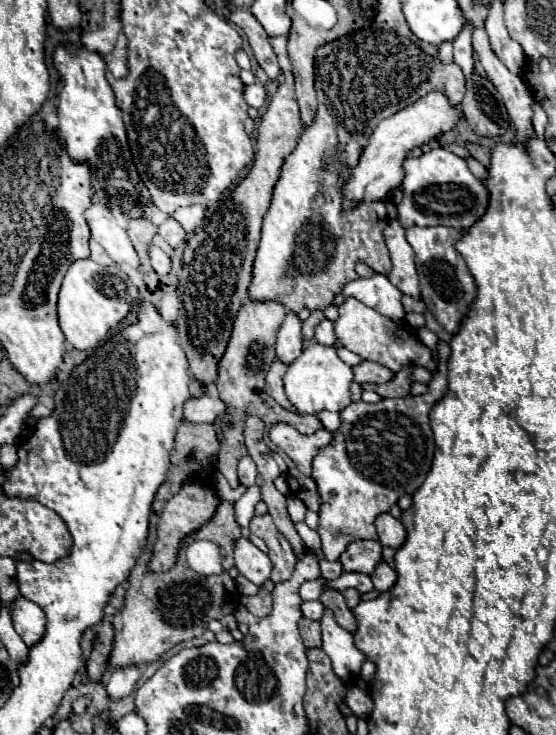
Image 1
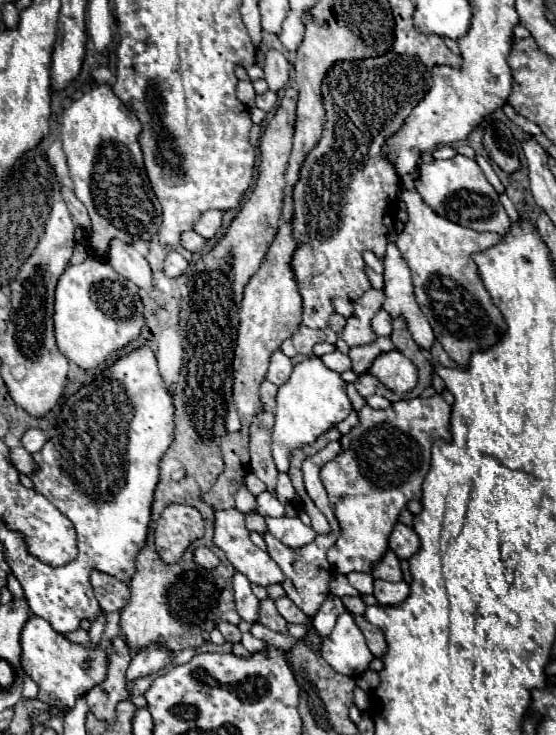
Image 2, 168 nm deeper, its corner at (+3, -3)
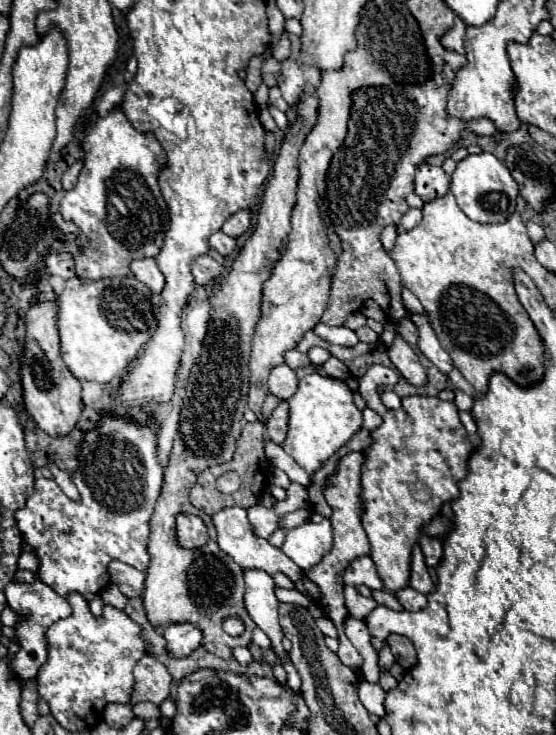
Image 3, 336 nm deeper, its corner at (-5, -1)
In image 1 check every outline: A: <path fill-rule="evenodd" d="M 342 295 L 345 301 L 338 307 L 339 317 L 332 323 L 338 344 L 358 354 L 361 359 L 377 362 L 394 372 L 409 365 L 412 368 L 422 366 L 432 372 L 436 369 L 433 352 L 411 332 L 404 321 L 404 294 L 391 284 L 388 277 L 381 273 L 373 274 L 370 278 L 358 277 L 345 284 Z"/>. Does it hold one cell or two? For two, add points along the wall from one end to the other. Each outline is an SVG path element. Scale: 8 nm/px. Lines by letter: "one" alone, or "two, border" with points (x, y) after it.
A: two, border (345, 298), (355, 297), (385, 316), (395, 321), (403, 321)

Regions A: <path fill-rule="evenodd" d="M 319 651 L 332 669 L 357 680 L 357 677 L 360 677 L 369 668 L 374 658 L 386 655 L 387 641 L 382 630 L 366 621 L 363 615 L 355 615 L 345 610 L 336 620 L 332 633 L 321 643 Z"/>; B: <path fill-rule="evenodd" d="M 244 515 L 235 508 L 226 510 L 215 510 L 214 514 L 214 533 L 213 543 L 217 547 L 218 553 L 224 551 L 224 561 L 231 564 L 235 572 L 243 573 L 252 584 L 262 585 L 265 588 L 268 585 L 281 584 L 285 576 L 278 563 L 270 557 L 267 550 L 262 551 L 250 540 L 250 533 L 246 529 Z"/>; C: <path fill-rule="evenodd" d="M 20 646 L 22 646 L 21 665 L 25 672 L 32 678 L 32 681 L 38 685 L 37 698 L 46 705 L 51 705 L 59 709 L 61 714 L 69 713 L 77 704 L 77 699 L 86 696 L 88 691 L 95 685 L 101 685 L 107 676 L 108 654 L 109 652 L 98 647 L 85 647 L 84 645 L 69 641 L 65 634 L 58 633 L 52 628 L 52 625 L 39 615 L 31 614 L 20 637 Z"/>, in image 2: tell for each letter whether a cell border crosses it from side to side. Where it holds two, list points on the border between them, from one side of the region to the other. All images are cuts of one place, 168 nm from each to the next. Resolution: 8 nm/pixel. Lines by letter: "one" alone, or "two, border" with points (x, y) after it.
A: two, border (354, 614), (354, 620), (365, 639), (367, 648), (374, 657)
B: one
C: one

